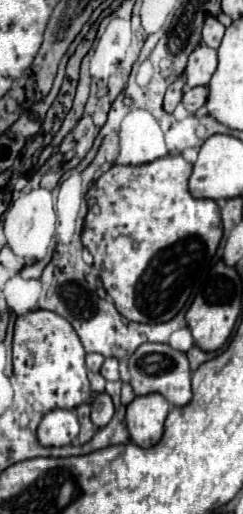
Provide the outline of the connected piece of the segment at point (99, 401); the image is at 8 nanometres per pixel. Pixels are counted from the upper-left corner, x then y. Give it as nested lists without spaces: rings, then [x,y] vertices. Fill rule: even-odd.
[[[106,392],[96,394],[96,396],[92,398],[90,406],[92,406],[92,422],[94,422],[98,428],[106,426],[106,424],[110,422],[110,418],[114,416],[114,404],[112,404],[112,398],[110,398]]]

